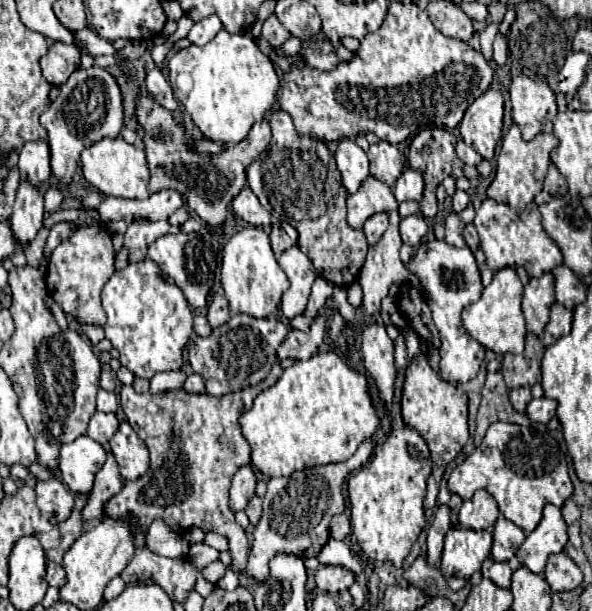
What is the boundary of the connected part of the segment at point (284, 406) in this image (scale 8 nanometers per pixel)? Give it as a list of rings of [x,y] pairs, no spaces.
[[[318,352],[308,360],[294,362],[284,370],[280,380],[264,390],[252,410],[240,416],[242,434],[252,448],[252,466],[264,476],[290,476],[296,470],[346,462],[362,442],[374,436],[380,426],[380,408],[372,398],[372,382],[364,372],[358,372],[344,356],[336,352]]]

